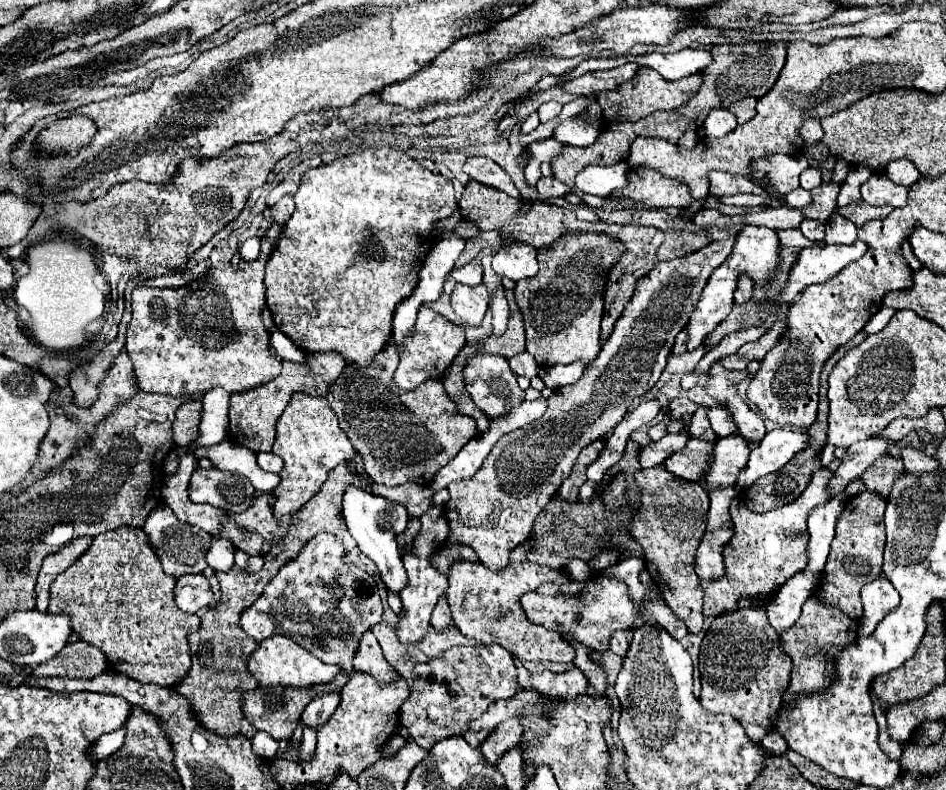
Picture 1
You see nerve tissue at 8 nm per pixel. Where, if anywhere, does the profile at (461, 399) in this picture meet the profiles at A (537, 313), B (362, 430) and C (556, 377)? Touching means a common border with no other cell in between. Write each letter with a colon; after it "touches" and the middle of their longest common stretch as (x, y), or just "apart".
A: apart
B: touches (457, 406)
C: apart

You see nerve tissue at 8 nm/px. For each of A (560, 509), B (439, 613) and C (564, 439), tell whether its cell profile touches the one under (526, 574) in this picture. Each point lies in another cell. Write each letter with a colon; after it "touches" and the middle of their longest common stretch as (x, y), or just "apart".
A: touches (544, 564)
B: touches (449, 607)
C: touches (491, 569)

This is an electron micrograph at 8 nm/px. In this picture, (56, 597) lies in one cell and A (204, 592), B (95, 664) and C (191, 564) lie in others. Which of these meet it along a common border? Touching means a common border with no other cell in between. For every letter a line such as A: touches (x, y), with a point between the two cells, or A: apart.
A: touches (175, 601)
B: touches (97, 648)
C: touches (157, 555)

